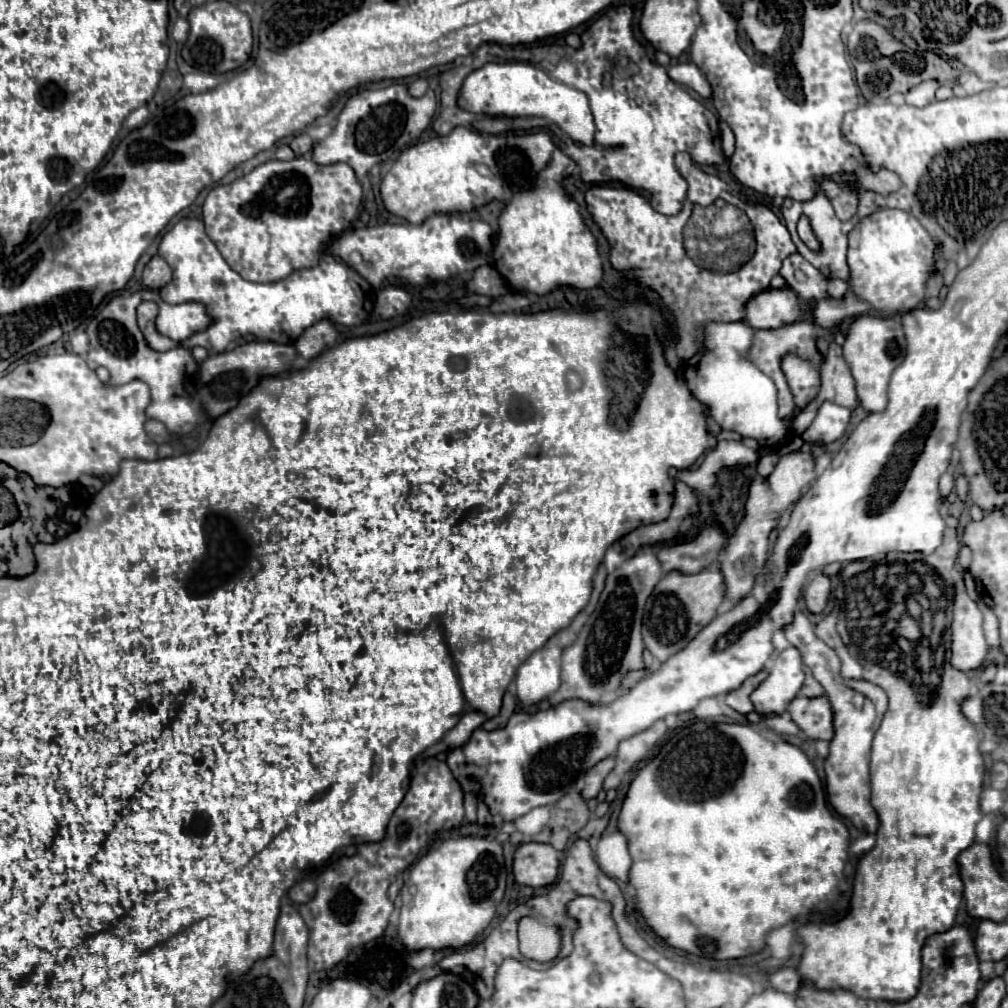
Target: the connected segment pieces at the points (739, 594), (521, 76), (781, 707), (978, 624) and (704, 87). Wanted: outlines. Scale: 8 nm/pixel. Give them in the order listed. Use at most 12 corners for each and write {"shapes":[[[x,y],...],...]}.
{"shapes":[[[811,452],[783,454],[751,482],[747,516],[721,562],[743,598],[767,558],[769,532],[815,478]],[[485,64],[457,102],[543,117],[594,145],[587,96],[531,64]],[[797,648],[783,650],[753,692],[759,714],[781,714],[803,686]],[[963,580],[955,586],[951,664],[979,668],[989,646],[983,614]],[[673,64],[667,74],[703,99],[712,95],[709,82],[695,64]]]}

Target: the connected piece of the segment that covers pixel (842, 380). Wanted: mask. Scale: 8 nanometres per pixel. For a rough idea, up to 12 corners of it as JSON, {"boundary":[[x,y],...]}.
{"boundary":[[829,346],[821,366],[819,402],[859,406],[843,350]]}

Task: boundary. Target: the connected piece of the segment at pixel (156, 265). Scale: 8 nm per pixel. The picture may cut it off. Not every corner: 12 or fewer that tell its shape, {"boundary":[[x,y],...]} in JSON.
{"boundary":[[161,256],[147,262],[141,280],[159,290],[171,280],[171,268]]}

